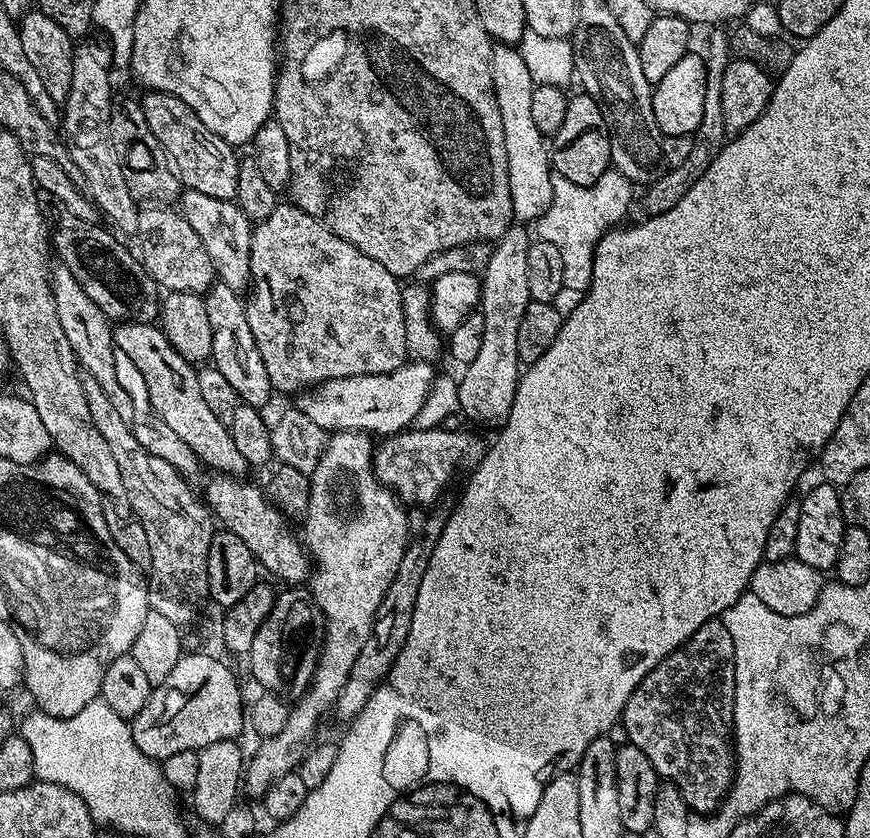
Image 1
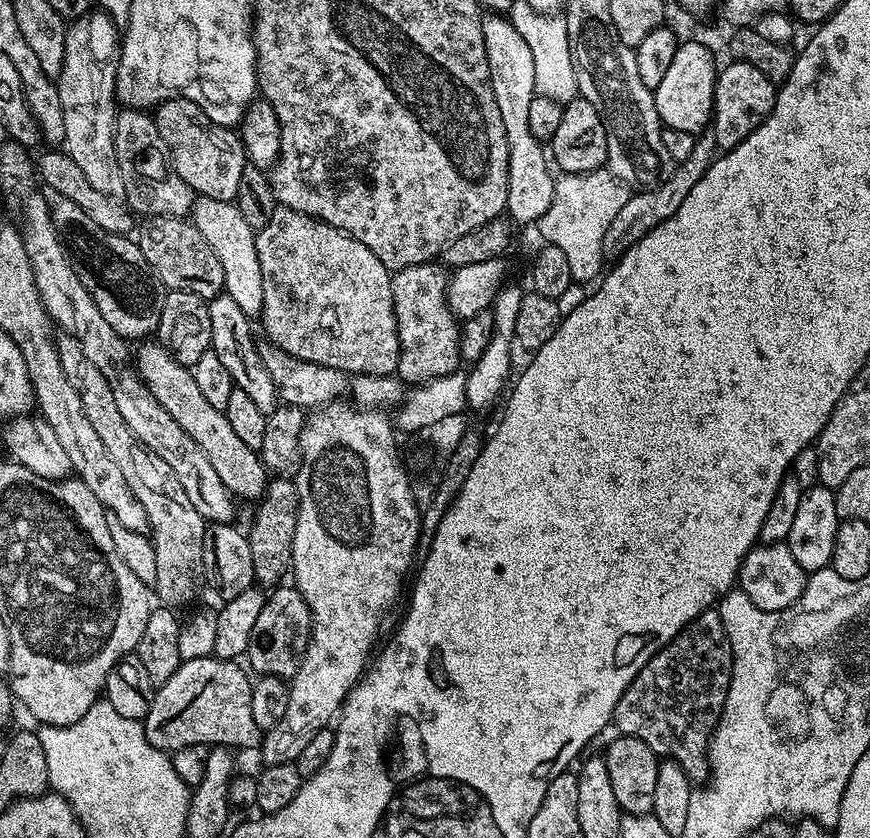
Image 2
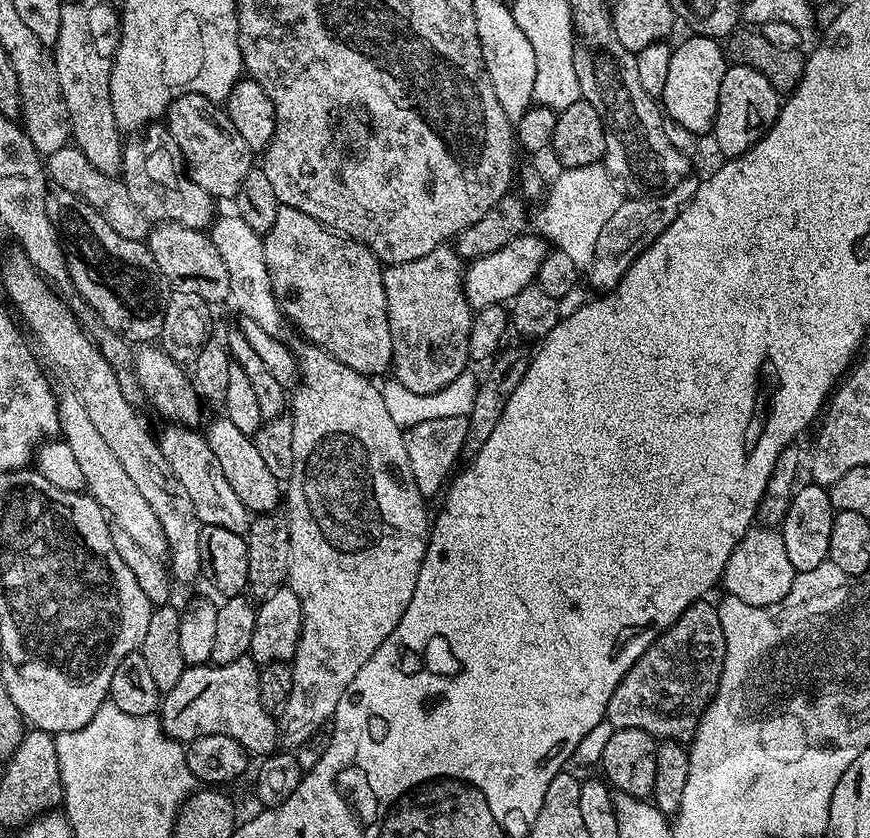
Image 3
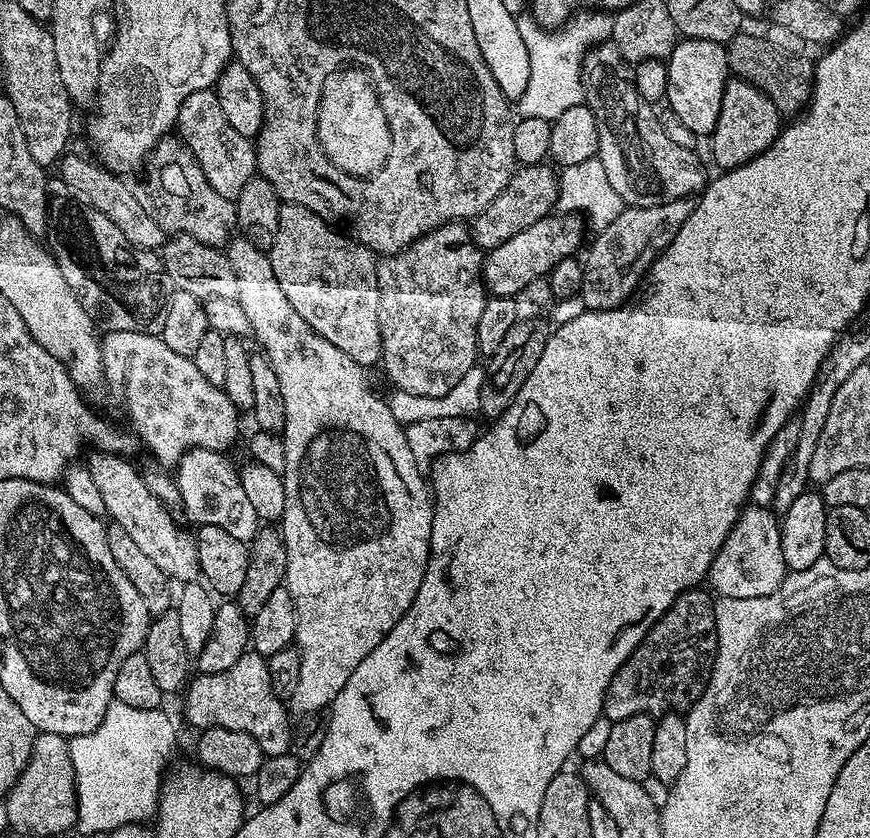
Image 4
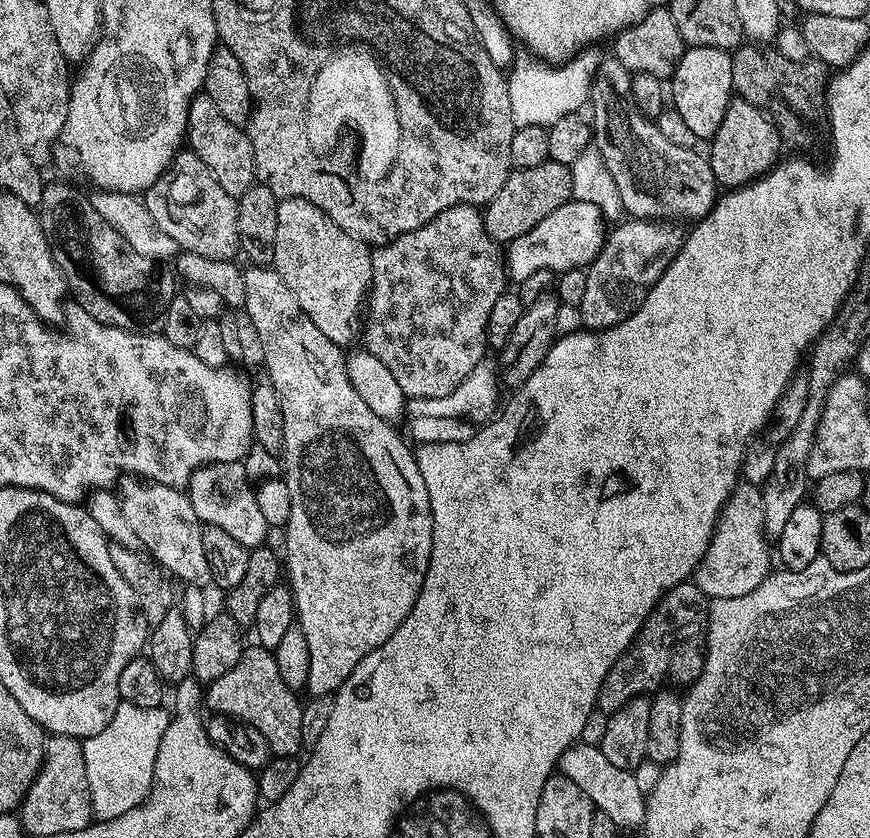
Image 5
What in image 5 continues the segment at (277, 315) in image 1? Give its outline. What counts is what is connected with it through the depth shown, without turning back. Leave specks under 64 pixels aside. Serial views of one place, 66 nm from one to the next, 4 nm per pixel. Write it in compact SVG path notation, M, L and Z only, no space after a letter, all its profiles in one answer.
M283 197L278 206L278 234L274 234L274 258L271 267L290 286L290 294L298 298L298 306L310 314L310 322L330 338L330 342L347 346L352 339L362 332L362 313L366 308L368 293L372 287L372 253L373 249L364 241L346 234L342 226L338 226L314 202L306 202L306 198Z

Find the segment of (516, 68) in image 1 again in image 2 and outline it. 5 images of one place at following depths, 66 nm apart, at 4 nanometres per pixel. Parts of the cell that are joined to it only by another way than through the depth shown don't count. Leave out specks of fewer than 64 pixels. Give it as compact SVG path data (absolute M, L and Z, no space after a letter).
M490 14L483 22L483 41L486 47L487 65L490 68L491 90L501 111L502 126L507 144L507 206L505 211L515 224L537 223L553 204L555 179L550 174L550 162L543 143L530 133L527 121L530 102L536 93L534 60L528 44L514 29L509 19Z

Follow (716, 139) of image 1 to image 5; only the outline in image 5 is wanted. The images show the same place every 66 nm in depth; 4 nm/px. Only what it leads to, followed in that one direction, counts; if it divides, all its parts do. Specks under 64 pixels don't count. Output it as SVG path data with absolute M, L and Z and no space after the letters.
M628 218L605 235L602 250L586 269L586 290L579 304L585 329L613 328L641 304L684 242L685 229L675 226L680 227L668 220Z

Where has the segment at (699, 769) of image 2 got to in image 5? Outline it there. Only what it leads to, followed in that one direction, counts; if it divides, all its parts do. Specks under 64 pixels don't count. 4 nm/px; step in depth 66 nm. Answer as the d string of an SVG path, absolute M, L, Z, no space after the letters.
M685 582L665 592L632 640L632 645L620 655L614 666L610 666L610 674L606 674L598 690L597 709L604 714L616 712L635 696L655 693L664 679L672 684L691 686L704 669L709 603L695 582Z

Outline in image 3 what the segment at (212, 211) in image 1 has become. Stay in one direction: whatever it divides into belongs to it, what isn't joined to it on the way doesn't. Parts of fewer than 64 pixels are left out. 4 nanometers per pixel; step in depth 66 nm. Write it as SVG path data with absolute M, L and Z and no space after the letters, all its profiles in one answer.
M239 214L232 216L217 215L210 225L210 235L214 246L218 246L218 254L226 266L226 274L230 274L230 294L228 300L237 308L240 316L250 318L250 322L258 322L266 334L277 338L283 337L286 321L276 301L274 290L268 281L266 270L266 254L264 253L264 237L259 232L250 230L246 222L242 222Z

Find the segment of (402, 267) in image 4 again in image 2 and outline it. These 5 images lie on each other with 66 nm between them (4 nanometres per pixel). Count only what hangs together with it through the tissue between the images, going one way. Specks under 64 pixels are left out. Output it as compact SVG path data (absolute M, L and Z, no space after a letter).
M429 262L392 272L392 289L400 342L396 367L399 379L405 385L419 386L457 371L462 364L460 324L448 305L448 276L445 269L439 263Z

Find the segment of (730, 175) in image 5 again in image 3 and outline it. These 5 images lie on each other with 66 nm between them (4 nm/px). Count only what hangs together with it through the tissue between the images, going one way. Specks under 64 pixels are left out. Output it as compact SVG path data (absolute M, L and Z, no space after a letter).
M732 64L729 66L722 78L722 87L718 90L718 110L711 131L711 135L716 136L716 148L721 152L721 157L740 156L746 150L750 150L750 146L754 146L768 133L770 126L774 126L774 122L780 113L781 103L781 93L765 76L758 74L758 70L754 70L745 64Z

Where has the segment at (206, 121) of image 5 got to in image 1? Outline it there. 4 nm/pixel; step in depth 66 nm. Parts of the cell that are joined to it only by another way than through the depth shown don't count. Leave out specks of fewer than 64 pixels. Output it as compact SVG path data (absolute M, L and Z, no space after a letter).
M151 90L143 94L145 96L141 95L139 101L142 114L146 114L146 126L150 126L150 134L162 142L181 185L189 192L207 194L209 198L235 201L241 161L241 157L236 156L237 149L218 138L218 134L206 130L206 126L202 126L202 118L198 118L182 98Z

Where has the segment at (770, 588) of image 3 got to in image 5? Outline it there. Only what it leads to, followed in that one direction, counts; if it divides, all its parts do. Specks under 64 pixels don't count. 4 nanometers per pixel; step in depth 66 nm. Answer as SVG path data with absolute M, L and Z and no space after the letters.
M737 483L724 503L710 546L694 573L694 582L709 601L718 598L742 598L742 594L758 590L758 586L762 586L764 579L770 575L774 556L773 553L772 556L768 553L770 538L764 532L760 489L756 484Z

